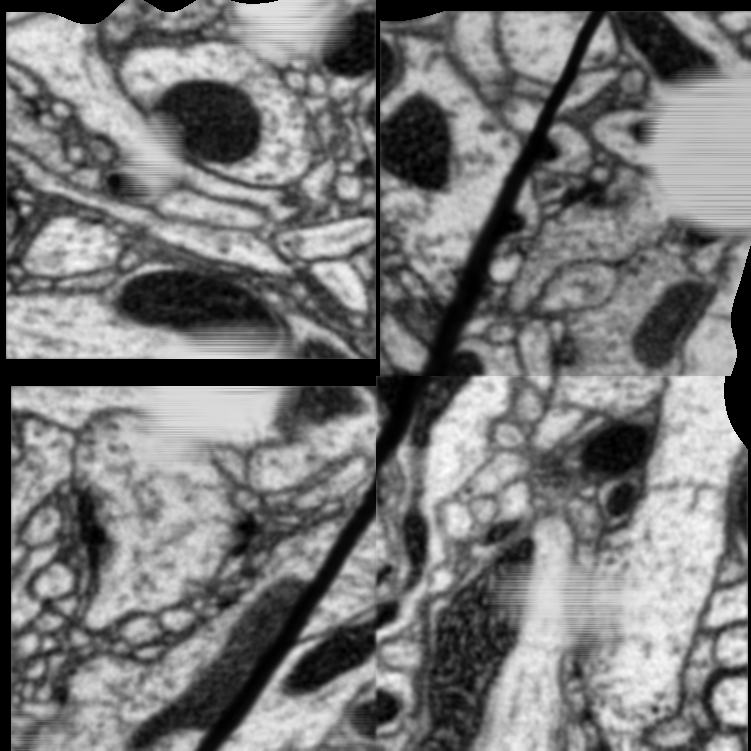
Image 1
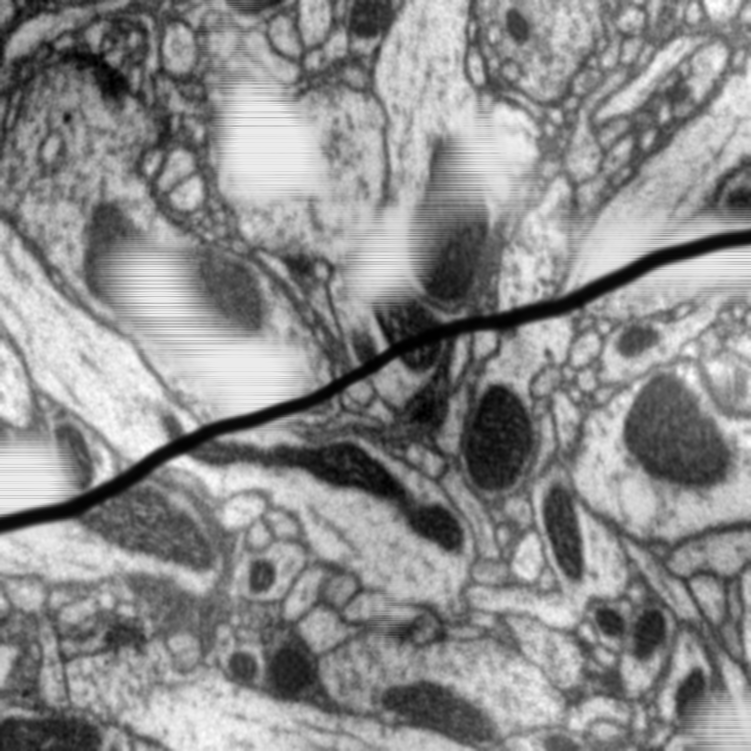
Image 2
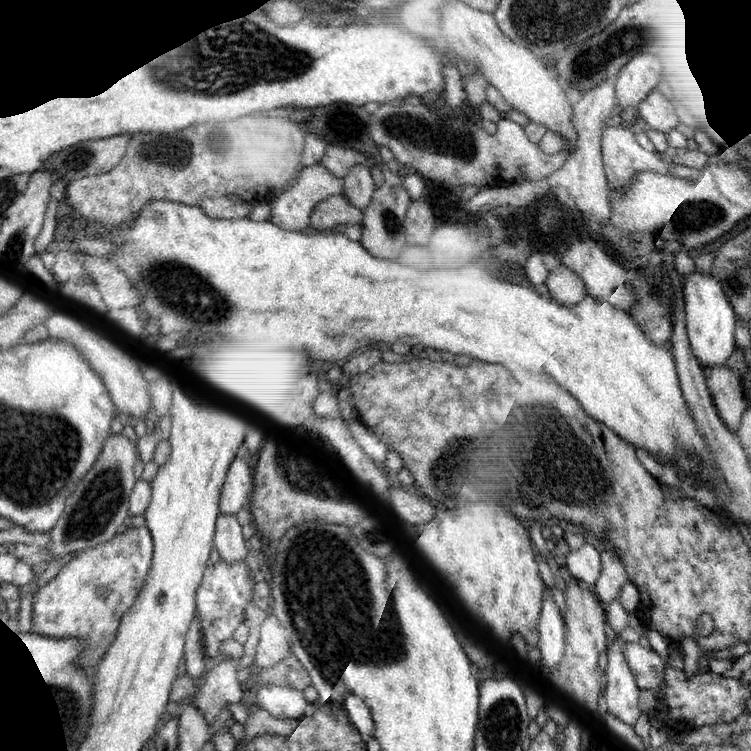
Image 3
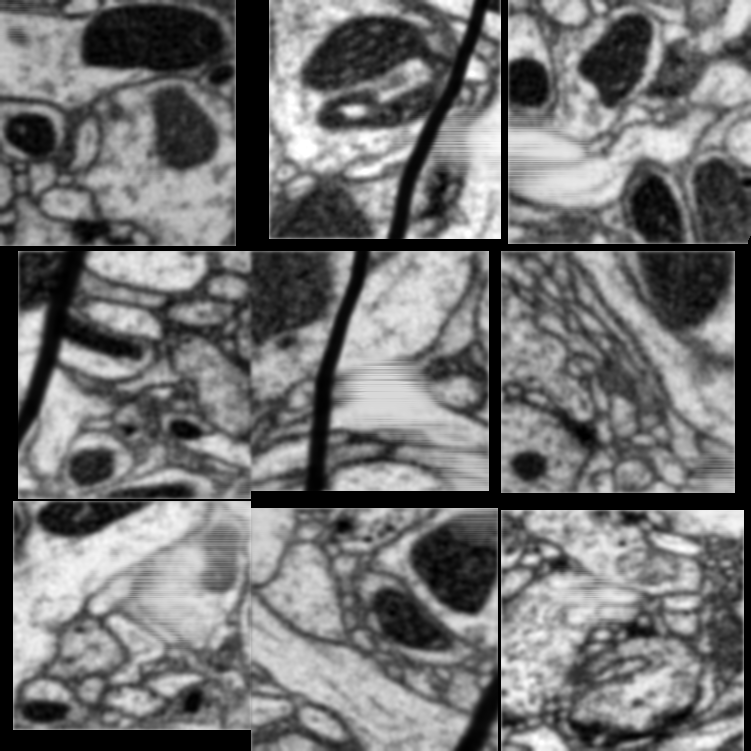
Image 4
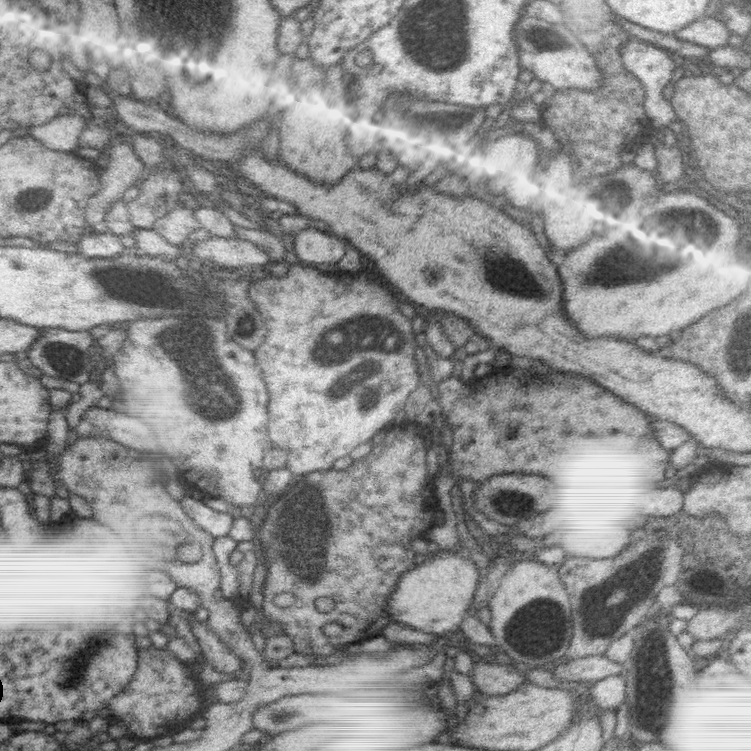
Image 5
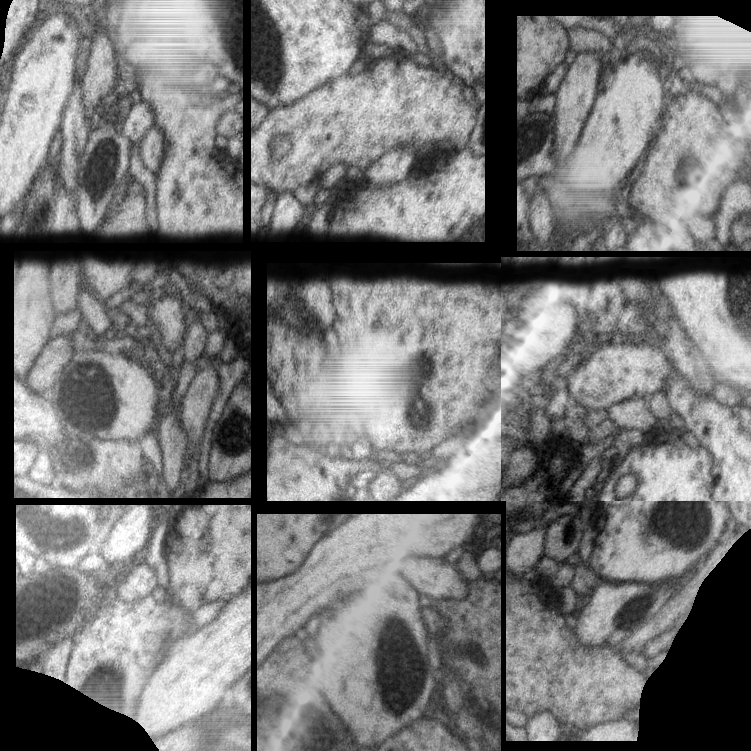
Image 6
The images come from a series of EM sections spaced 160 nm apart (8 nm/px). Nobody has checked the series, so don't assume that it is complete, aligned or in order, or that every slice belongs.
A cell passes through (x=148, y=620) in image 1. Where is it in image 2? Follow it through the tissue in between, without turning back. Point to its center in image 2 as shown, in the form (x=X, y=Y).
(x=180, y=163)

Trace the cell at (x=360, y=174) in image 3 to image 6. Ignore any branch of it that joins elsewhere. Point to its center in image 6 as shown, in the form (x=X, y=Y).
(x=141, y=581)

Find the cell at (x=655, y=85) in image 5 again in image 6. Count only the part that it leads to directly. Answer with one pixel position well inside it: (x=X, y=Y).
(x=542, y=731)

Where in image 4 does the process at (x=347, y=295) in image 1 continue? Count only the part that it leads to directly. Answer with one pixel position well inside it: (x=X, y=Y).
(x=324, y=725)

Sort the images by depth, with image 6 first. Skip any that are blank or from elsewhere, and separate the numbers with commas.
6, 5, 4, 3, 2, 1

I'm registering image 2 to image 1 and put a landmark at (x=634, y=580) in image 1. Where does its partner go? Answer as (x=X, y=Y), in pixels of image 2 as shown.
(x=189, y=686)

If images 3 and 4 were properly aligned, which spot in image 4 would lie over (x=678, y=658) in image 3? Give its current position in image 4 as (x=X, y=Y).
(x=564, y=639)

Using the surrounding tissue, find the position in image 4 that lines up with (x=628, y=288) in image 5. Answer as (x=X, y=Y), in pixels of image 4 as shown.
(x=101, y=524)

